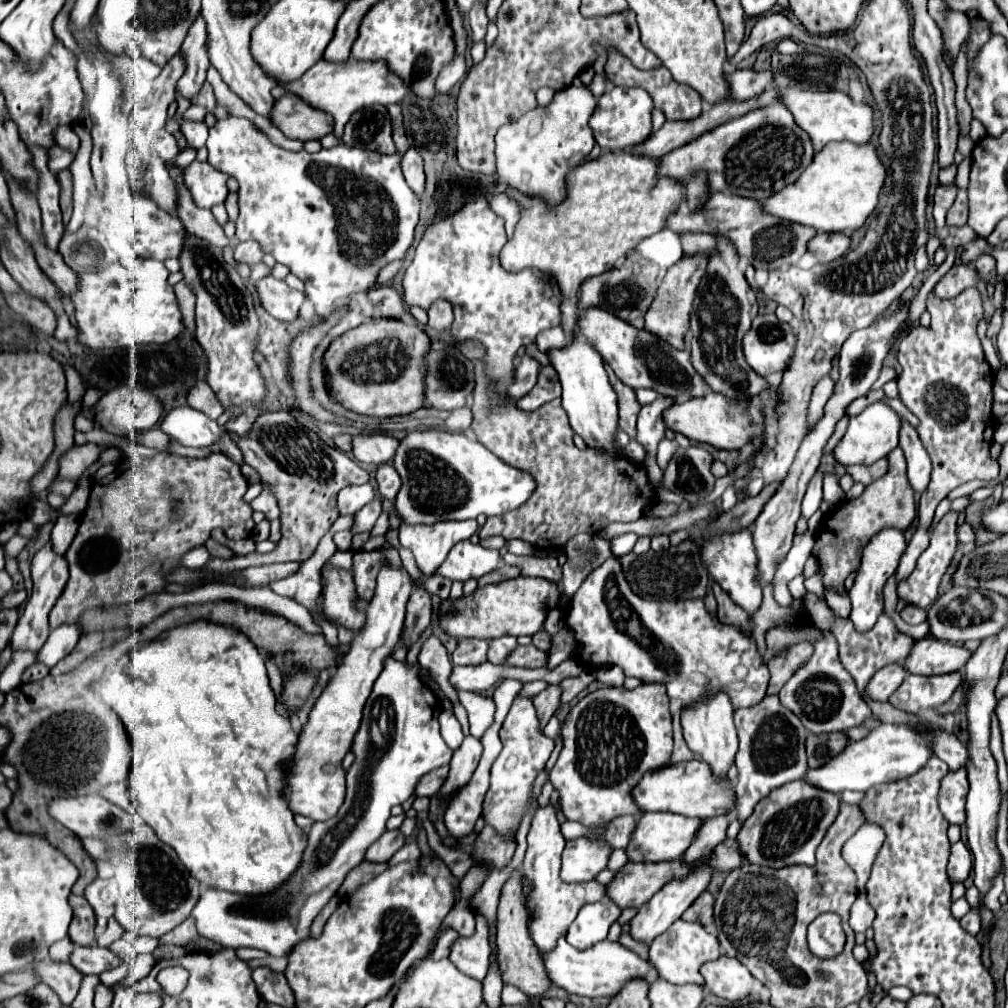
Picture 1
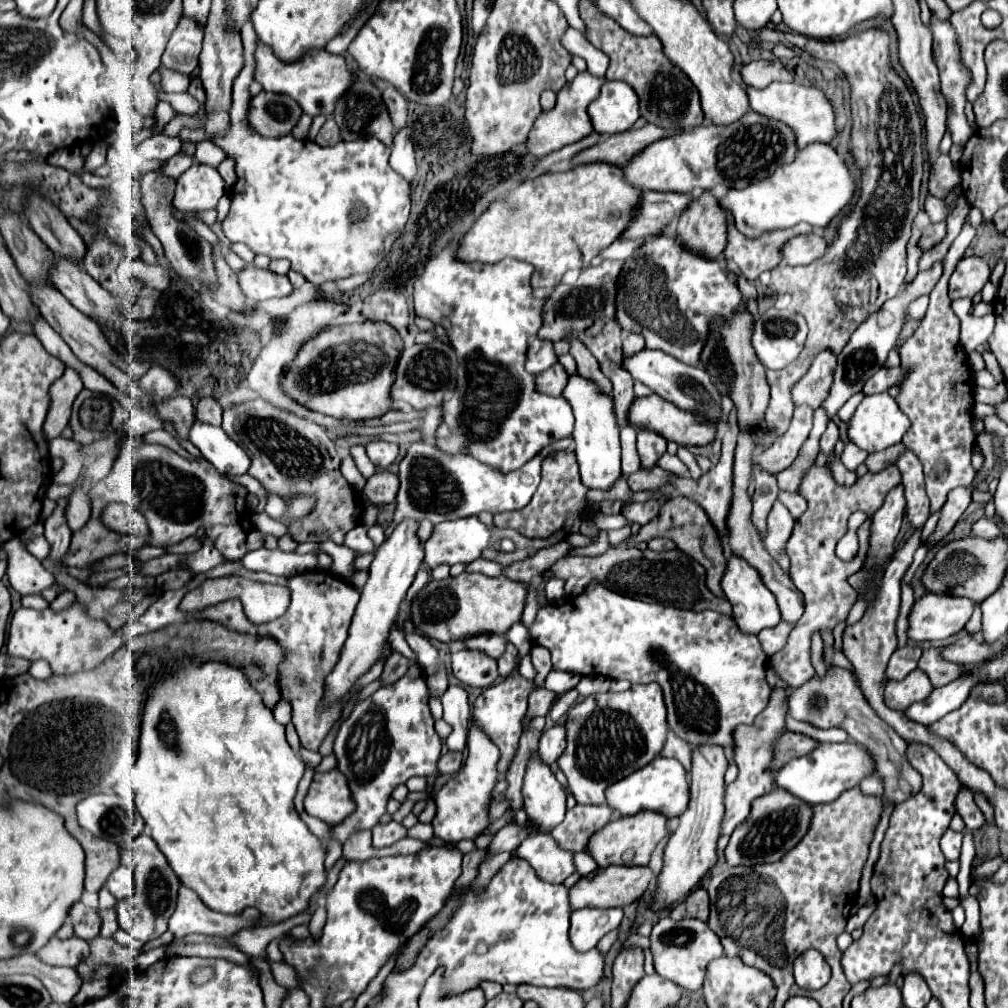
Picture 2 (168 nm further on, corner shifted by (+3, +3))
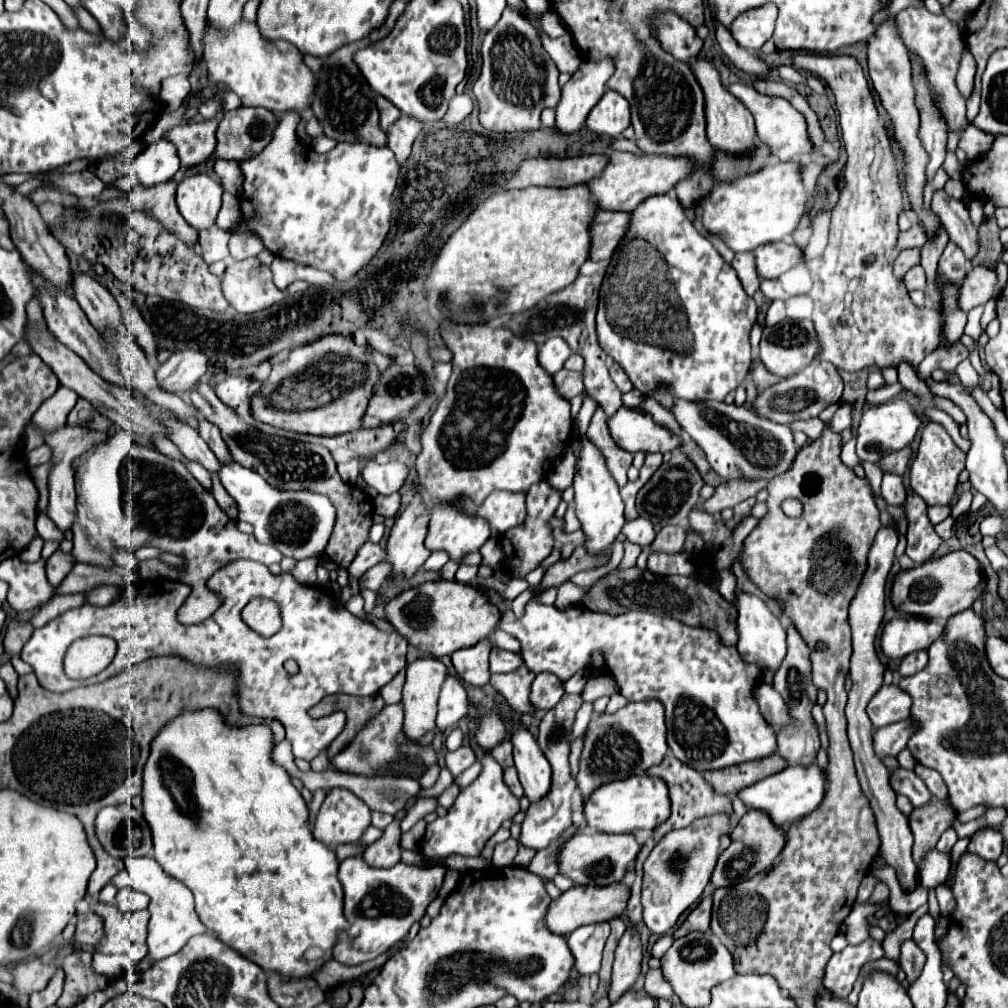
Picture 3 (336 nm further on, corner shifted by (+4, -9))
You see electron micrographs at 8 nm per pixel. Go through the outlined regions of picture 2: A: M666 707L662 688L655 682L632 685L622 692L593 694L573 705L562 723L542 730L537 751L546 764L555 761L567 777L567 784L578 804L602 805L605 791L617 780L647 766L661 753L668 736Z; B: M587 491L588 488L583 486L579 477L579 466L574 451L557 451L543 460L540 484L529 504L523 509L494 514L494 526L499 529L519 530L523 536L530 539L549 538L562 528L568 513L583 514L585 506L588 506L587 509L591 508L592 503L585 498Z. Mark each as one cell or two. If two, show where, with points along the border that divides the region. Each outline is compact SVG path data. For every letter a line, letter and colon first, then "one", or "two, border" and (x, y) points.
A: two, border (564, 722), (566, 745), (555, 760)
B: one

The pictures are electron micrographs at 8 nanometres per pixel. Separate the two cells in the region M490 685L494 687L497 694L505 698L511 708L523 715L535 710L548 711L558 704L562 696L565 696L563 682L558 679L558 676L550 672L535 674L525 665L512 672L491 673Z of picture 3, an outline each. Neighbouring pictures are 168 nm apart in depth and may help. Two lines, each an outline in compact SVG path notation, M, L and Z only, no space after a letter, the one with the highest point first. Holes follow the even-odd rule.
M523 665L512 672L491 673L490 685L501 694L514 710L524 714L535 711L531 707L529 694L535 674Z
M539 672L530 687L529 700L535 710L548 711L565 696L563 682L550 672Z

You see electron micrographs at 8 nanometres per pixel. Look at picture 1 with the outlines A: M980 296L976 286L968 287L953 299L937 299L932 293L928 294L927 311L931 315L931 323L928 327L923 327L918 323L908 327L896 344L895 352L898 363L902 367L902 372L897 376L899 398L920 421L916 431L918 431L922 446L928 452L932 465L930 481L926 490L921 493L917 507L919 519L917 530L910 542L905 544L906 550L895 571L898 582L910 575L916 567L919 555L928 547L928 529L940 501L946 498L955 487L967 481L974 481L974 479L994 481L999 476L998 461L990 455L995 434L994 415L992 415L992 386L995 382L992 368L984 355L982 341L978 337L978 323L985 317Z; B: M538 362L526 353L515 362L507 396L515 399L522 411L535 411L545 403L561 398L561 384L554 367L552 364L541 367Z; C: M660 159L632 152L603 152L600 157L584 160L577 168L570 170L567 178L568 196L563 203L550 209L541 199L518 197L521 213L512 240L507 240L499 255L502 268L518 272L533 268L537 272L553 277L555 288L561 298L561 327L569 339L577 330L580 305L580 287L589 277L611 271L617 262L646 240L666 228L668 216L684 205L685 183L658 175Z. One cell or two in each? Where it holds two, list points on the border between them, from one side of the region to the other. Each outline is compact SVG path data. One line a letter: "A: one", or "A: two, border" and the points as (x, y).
A: one
B: two, border (541, 367), (537, 372), (533, 386), (517, 402)
C: one

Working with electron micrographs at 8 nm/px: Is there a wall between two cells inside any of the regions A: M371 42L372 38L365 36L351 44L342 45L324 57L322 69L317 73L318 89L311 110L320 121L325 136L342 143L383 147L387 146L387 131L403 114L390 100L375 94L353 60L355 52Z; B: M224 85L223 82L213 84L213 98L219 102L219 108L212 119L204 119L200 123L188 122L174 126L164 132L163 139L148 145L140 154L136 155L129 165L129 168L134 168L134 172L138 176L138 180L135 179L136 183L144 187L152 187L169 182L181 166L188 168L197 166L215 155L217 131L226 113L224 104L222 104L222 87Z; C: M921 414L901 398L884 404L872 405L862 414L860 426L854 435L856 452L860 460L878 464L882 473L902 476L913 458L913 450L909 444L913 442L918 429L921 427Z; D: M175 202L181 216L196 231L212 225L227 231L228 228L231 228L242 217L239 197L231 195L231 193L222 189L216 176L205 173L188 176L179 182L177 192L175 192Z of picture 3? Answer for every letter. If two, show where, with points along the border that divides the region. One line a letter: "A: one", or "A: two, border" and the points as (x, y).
A: two, border (377, 95), (375, 97), (375, 104), (379, 115), (379, 124), (386, 131)
B: two, border (164, 138), (175, 148), (181, 165)
C: two, border (908, 447), (889, 452), (876, 463)
D: two, border (223, 189), (220, 208), (215, 216), (215, 224)

